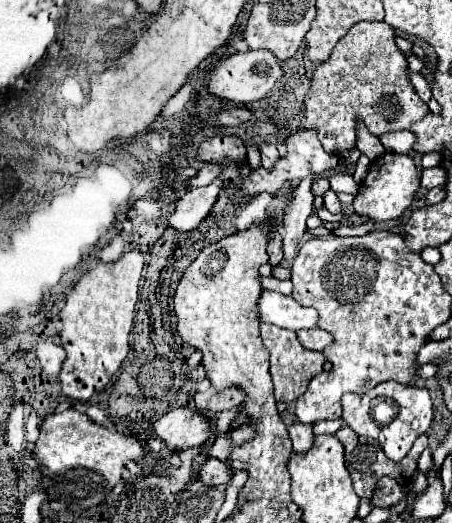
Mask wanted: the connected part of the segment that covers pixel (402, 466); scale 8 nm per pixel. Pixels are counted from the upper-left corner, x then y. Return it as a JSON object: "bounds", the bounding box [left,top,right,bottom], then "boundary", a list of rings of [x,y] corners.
{"bounds":[336,425,428,499],"boundary":[[[348,425],[340,427],[340,429],[336,431],[336,437],[338,437],[338,441],[344,445],[346,469],[348,469],[350,475],[352,475],[354,491],[356,491],[356,495],[358,495],[360,499],[372,499],[374,489],[376,489],[376,483],[378,483],[382,477],[392,477],[392,479],[396,479],[400,485],[406,485],[406,483],[414,477],[414,471],[416,471],[416,467],[418,467],[418,457],[420,457],[420,453],[428,447],[428,435],[420,435],[414,442],[406,459],[400,461],[400,463],[394,463],[394,461],[386,459],[384,451],[378,447],[378,443],[376,443],[374,439],[360,437],[360,435],[354,433]]]}

